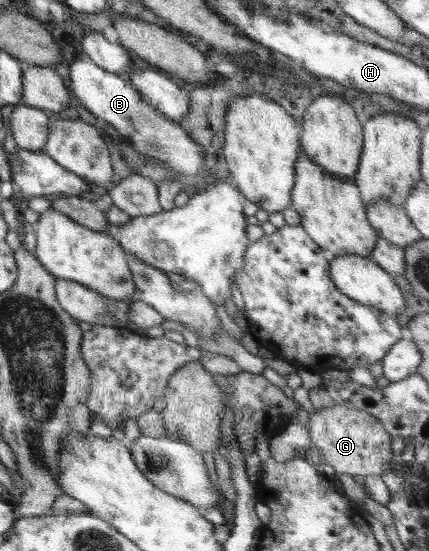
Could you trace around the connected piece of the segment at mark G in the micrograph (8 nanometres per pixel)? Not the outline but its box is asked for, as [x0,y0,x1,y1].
[307,404,392,479]

